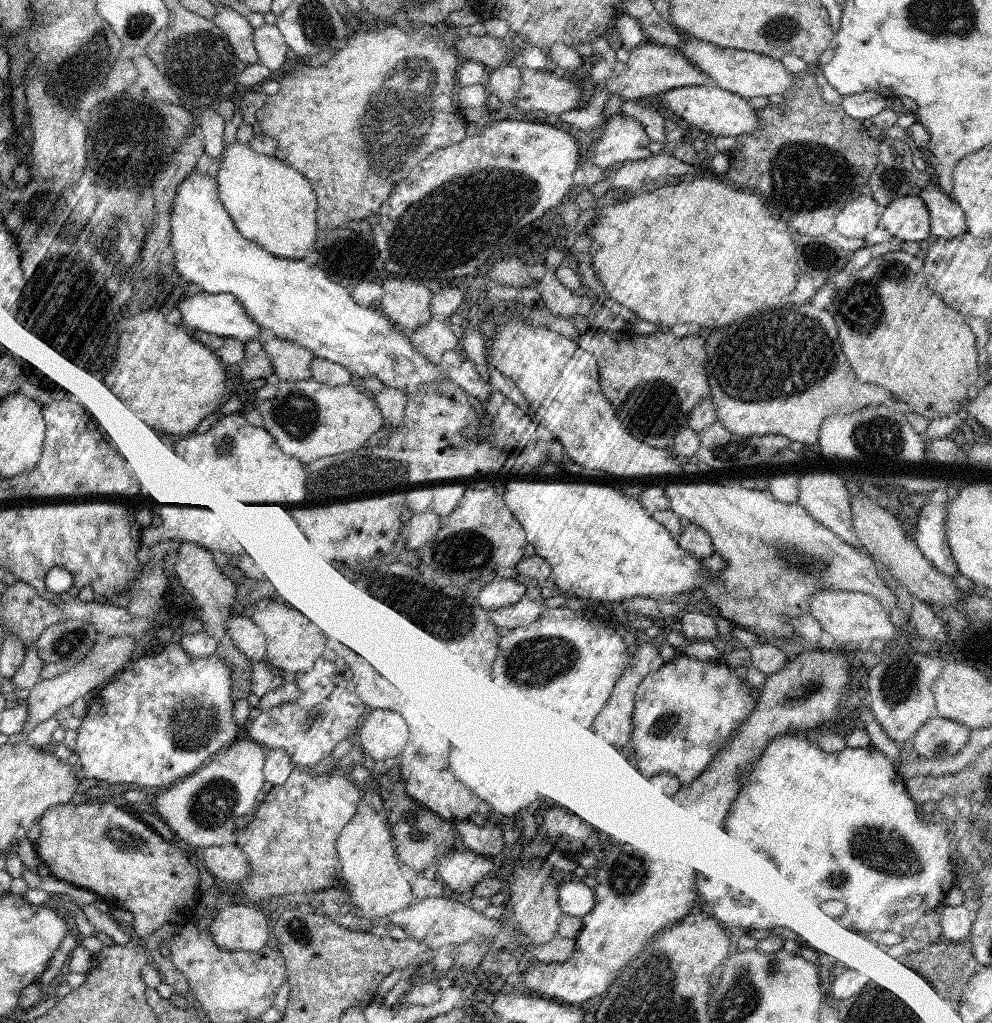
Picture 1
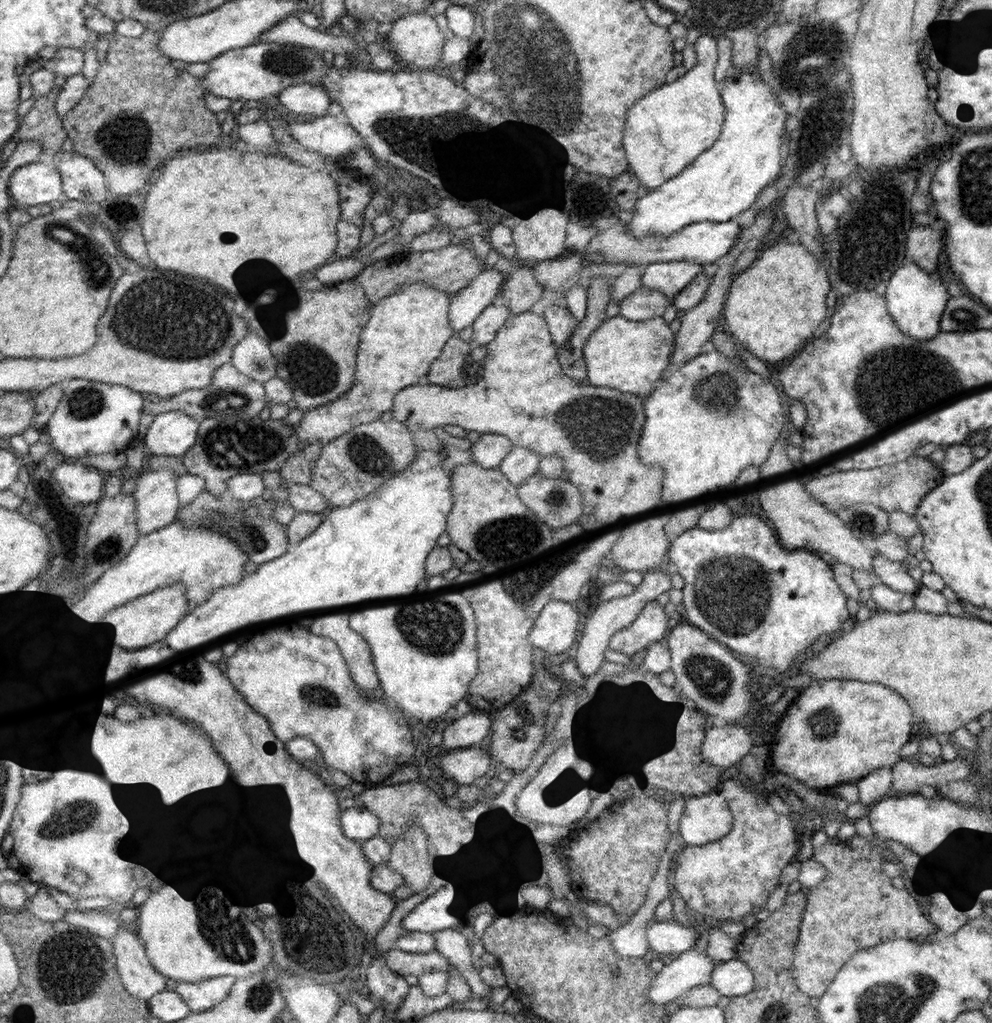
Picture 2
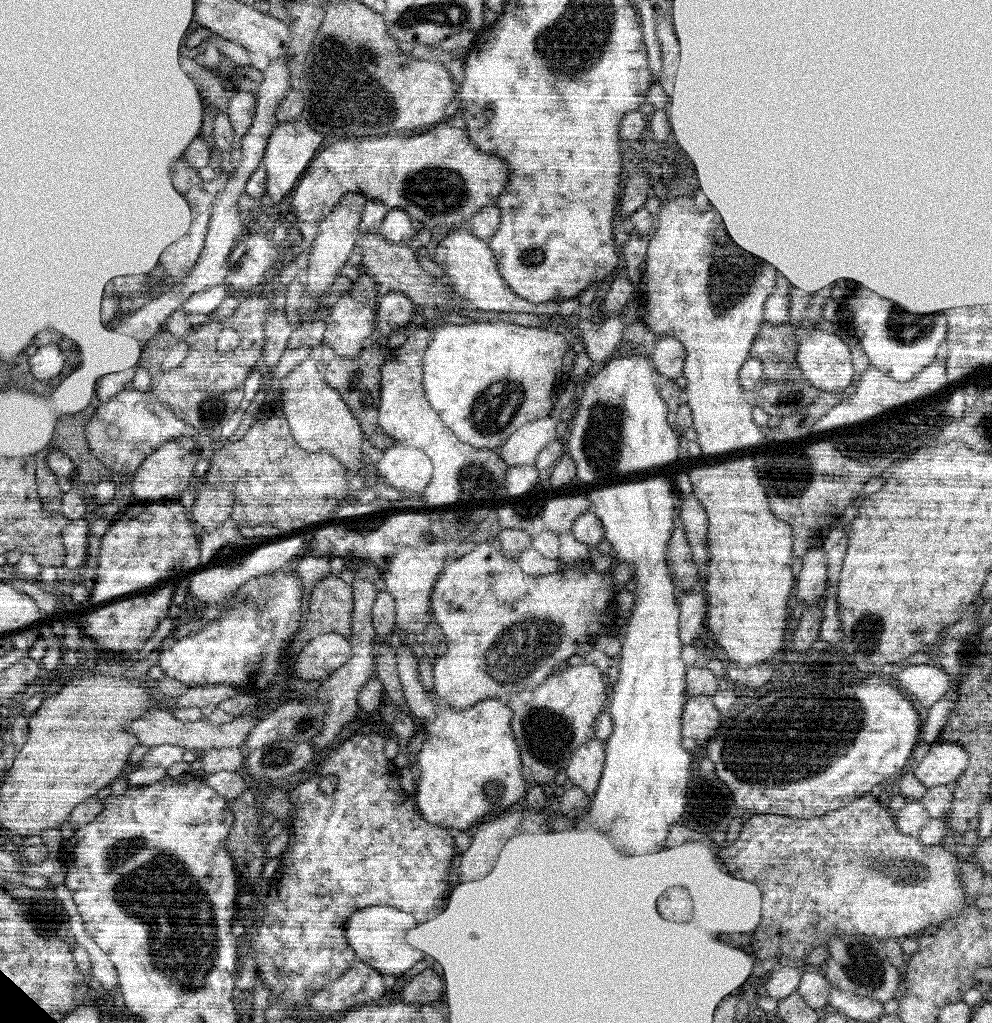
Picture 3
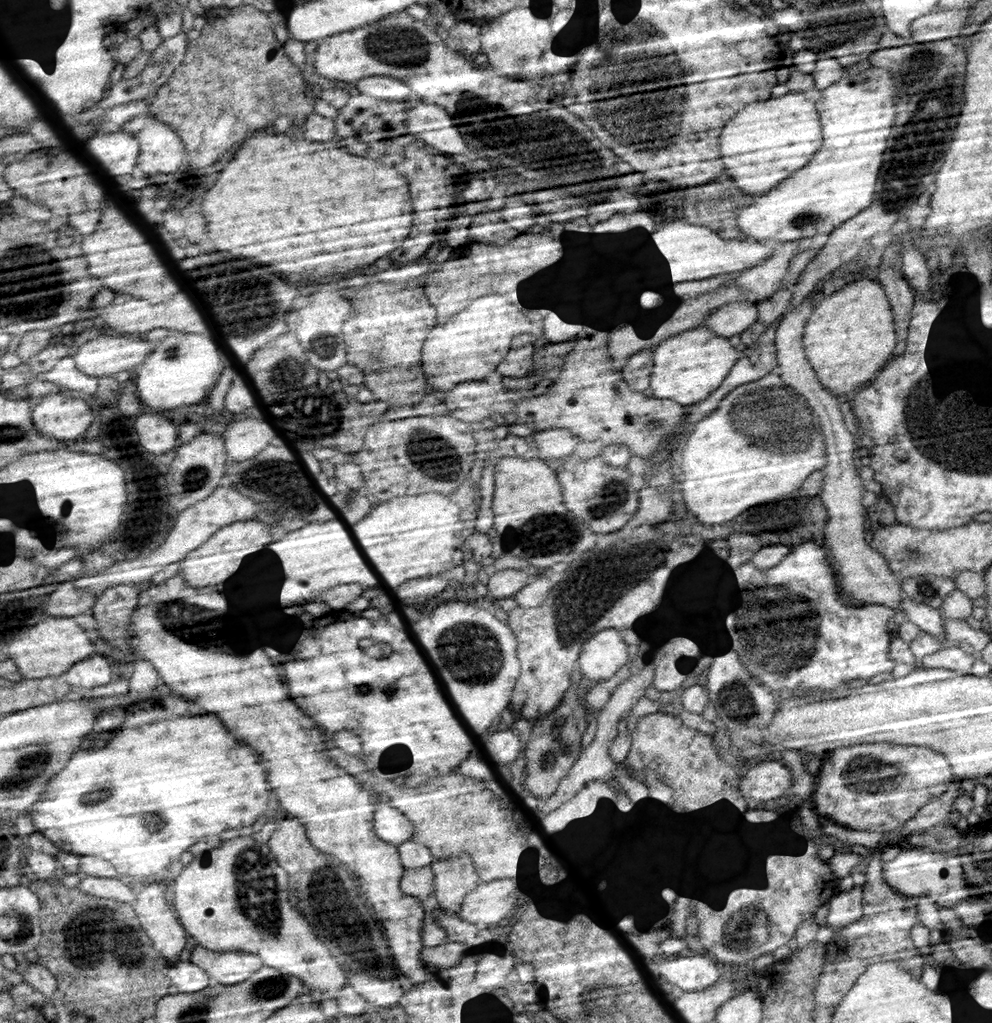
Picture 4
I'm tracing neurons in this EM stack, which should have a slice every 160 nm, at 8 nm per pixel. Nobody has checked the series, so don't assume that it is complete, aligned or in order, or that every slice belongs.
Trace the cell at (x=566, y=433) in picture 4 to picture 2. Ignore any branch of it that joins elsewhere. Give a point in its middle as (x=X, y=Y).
(x=487, y=452)

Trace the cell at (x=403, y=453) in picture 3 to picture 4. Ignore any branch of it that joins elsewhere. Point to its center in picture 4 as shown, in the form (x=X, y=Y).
(x=604, y=655)

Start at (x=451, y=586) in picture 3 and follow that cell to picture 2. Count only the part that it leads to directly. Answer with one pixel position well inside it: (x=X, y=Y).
(x=523, y=395)

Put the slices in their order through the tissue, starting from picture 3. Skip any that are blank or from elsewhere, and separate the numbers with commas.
3, 1, 2, 4

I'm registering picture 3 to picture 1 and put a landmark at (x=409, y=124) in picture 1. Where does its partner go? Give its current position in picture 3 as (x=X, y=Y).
(x=853, y=838)

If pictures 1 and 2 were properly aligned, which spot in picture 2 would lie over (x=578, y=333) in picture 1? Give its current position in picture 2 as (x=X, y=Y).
(x=370, y=283)

